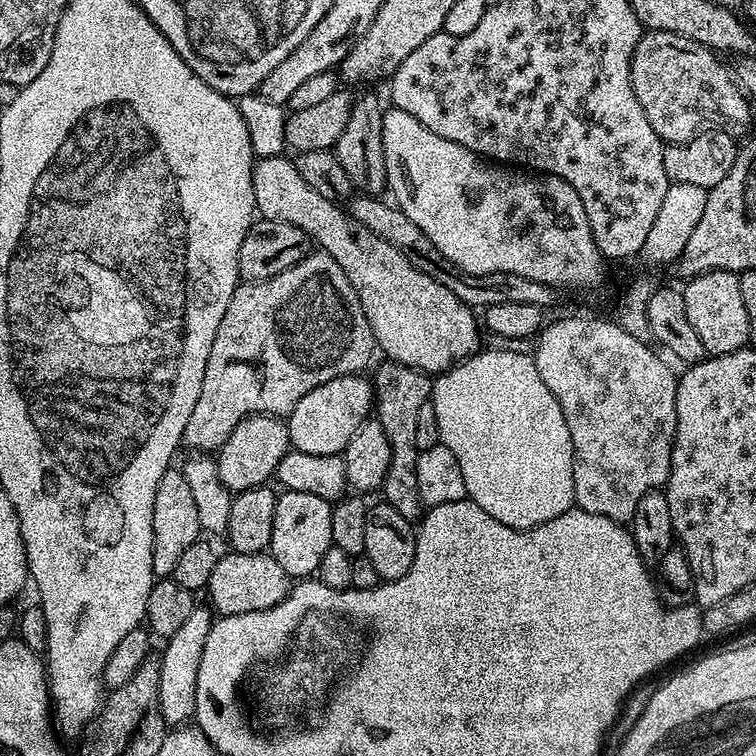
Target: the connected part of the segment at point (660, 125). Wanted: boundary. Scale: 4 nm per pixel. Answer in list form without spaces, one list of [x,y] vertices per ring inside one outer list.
[[[648,30],[641,35],[632,55],[632,85],[646,118],[650,118],[661,140],[676,142],[681,139],[679,130],[672,128],[672,119],[676,116],[672,108],[685,108],[688,112],[709,112],[720,123],[717,125],[721,129],[731,132],[736,138],[740,138],[740,135],[747,130],[748,123],[754,120],[754,113],[750,110],[747,96],[740,91],[733,69],[727,68],[719,59],[723,60],[713,49],[706,47],[705,44],[694,42],[682,34]]]

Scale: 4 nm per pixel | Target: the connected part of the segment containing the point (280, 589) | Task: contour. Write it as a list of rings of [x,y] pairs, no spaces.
[[[228,550],[220,557],[218,566],[214,566],[214,574],[210,574],[206,595],[212,599],[211,607],[220,616],[233,616],[254,610],[270,610],[270,606],[278,606],[278,602],[285,600],[293,588],[286,570],[282,570],[268,552],[242,554]]]

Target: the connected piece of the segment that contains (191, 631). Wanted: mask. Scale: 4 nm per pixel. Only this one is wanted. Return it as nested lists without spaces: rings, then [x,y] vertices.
[[[197,606],[186,618],[186,623],[173,636],[167,637],[164,654],[159,655],[161,682],[158,686],[160,712],[168,726],[184,726],[193,719],[196,711],[196,687],[199,667],[202,666],[202,652],[206,650],[206,640],[214,623],[211,607]]]

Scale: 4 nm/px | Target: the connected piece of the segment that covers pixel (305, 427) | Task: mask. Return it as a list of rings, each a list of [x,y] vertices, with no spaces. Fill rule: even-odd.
[[[364,374],[339,376],[310,390],[286,417],[289,445],[306,454],[341,455],[350,438],[354,438],[356,431],[374,412],[374,384],[366,377]]]

